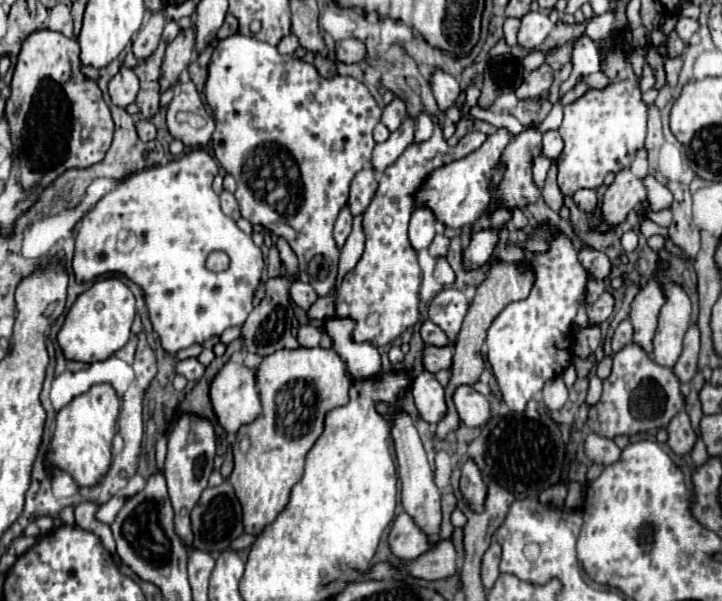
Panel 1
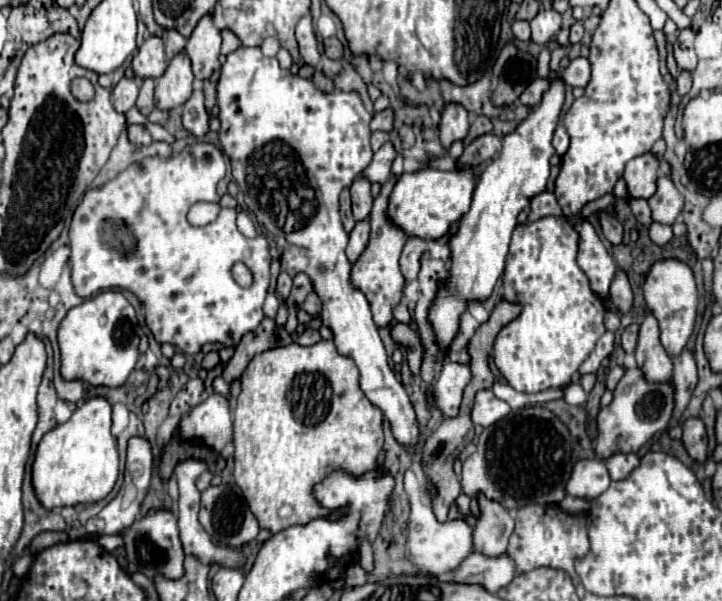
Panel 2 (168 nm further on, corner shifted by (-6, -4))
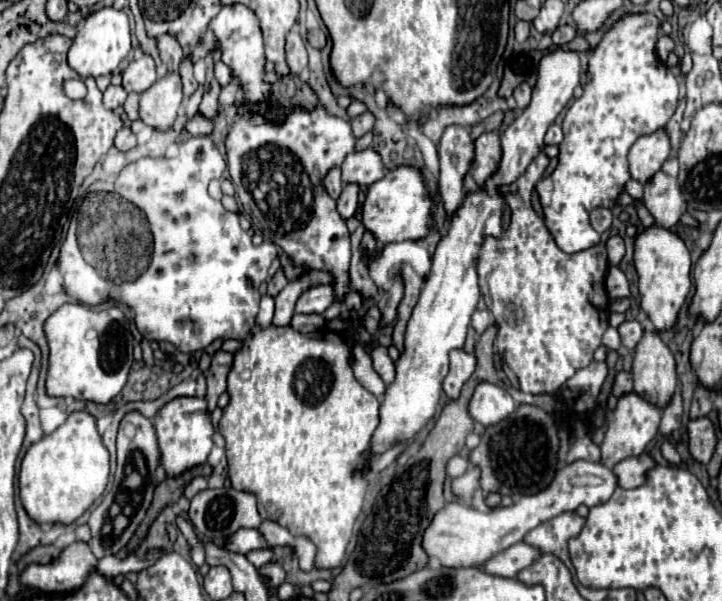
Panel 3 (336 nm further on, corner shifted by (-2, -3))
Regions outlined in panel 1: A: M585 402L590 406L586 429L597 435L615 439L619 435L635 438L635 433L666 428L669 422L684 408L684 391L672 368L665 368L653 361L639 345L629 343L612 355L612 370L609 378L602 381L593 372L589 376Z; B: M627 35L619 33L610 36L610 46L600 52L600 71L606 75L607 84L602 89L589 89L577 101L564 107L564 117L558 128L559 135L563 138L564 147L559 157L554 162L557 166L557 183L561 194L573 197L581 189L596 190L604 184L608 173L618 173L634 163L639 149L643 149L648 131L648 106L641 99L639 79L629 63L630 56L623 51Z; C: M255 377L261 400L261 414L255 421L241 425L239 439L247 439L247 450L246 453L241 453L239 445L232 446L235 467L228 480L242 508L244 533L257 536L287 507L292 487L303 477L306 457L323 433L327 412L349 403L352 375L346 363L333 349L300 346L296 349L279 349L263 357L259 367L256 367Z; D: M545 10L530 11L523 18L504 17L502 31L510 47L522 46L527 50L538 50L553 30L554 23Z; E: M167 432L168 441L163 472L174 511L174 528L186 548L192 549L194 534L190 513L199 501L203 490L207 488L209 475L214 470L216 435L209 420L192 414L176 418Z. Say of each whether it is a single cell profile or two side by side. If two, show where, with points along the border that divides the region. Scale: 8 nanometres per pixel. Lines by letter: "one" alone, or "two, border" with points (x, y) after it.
A: two, border (602, 381), (601, 394), (598, 400), (590, 406)
B: one
C: one
D: two, border (520, 18), (520, 26), (517, 33), (518, 45)
E: one

